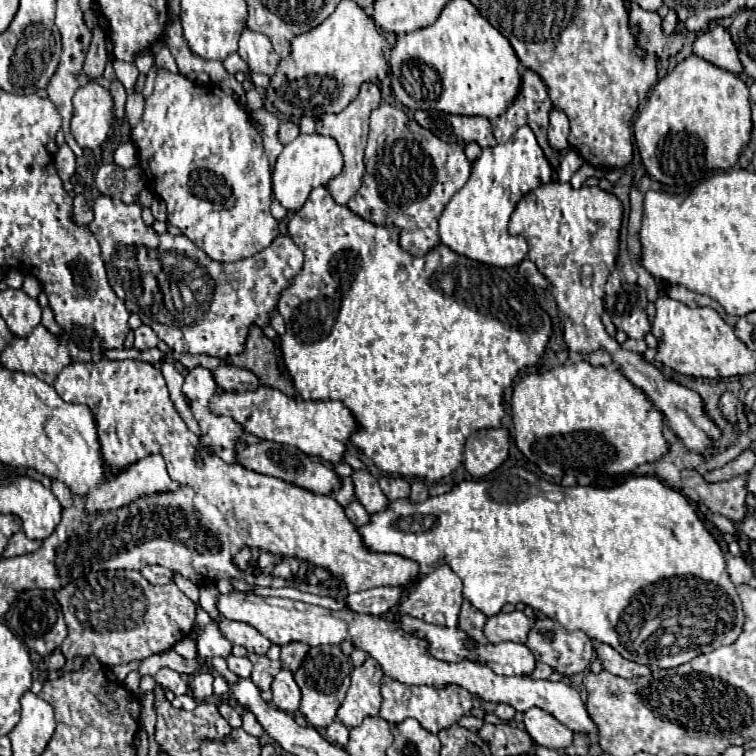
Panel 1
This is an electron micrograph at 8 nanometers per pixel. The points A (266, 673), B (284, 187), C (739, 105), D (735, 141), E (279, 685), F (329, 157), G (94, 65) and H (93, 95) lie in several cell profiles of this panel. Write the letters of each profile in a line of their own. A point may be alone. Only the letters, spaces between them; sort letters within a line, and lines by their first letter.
A
B F
C D
E
G
H

